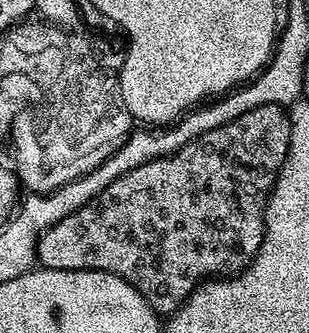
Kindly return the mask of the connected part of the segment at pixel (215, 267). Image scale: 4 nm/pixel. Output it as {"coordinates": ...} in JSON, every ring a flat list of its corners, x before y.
{"coordinates":[[262,104,210,132,200,134,182,148,175,150,173,154,155,158,126,172,126,176,118,176,118,180,102,188,102,192,98,192,98,196,90,200,90,204,78,208,78,212,70,212,66,220,60,220,58,224,50,227,45,234,40,236,40,242,36,246,37,263,46,270,101,270,110,272,114,276,122,276,122,280,126,280,131,286,138,288,138,292,142,292,142,296,153,306,157,314,161,316,175,314,181,304,192,295,192,291,205,280,216,280,221,276,240,274,243,270,247,270,249,264,256,259,256,254,260,251,260,245,264,240,264,207,268,195,271,194,276,184,276,177,279,176,280,169,284,167,284,162,288,159,291,131,288,111,285,107]]}

